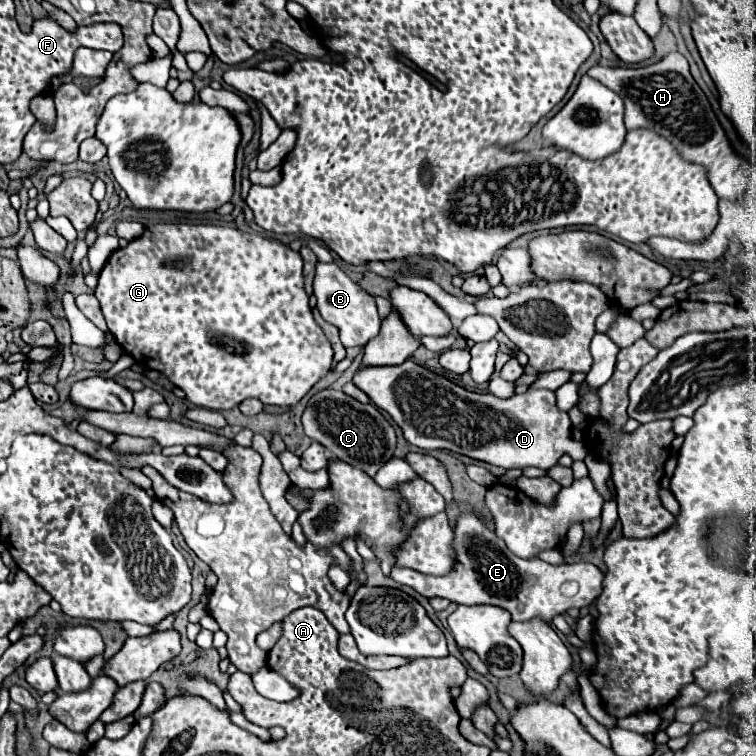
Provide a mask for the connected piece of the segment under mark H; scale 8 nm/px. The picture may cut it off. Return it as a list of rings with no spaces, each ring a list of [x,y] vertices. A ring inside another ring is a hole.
[[[668,53],[658,63],[640,69],[594,65],[588,75],[624,99],[626,129],[652,129],[666,137],[686,161],[704,165],[708,181],[720,199],[740,199],[750,187],[740,169],[742,159],[732,151],[722,125],[718,123],[706,95],[692,79],[688,61],[680,53]]]

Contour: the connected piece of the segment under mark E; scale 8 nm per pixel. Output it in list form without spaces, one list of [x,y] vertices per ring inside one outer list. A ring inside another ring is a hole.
[[[474,511],[460,513],[452,531],[454,531],[452,547],[454,547],[456,563],[454,563],[450,573],[432,577],[432,575],[422,575],[422,573],[414,571],[414,569],[392,567],[392,579],[402,583],[402,585],[412,587],[414,591],[418,591],[420,595],[424,595],[428,599],[430,597],[444,597],[444,599],[448,599],[452,603],[468,605],[468,607],[470,605],[496,605],[496,607],[502,607],[502,609],[506,609],[512,615],[512,621],[528,621],[532,617],[542,617],[542,619],[546,619],[546,623],[550,623],[558,613],[566,613],[570,607],[590,605],[590,603],[596,601],[596,595],[602,593],[600,589],[602,589],[604,573],[596,565],[584,563],[584,561],[570,563],[570,565],[550,565],[550,563],[540,561],[540,559],[520,559],[506,547],[506,543],[494,531],[490,531],[484,525],[484,521]],[[568,583],[576,585],[574,591],[568,591]]]

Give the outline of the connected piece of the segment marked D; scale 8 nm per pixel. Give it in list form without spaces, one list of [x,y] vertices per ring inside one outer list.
[[[410,359],[394,367],[358,369],[354,385],[362,389],[376,407],[390,413],[402,427],[408,443],[424,451],[446,449],[504,469],[538,467],[544,471],[554,467],[562,455],[584,459],[588,453],[584,443],[572,439],[568,413],[558,409],[556,395],[546,389],[528,389],[510,399],[498,399],[490,393],[466,391]]]

